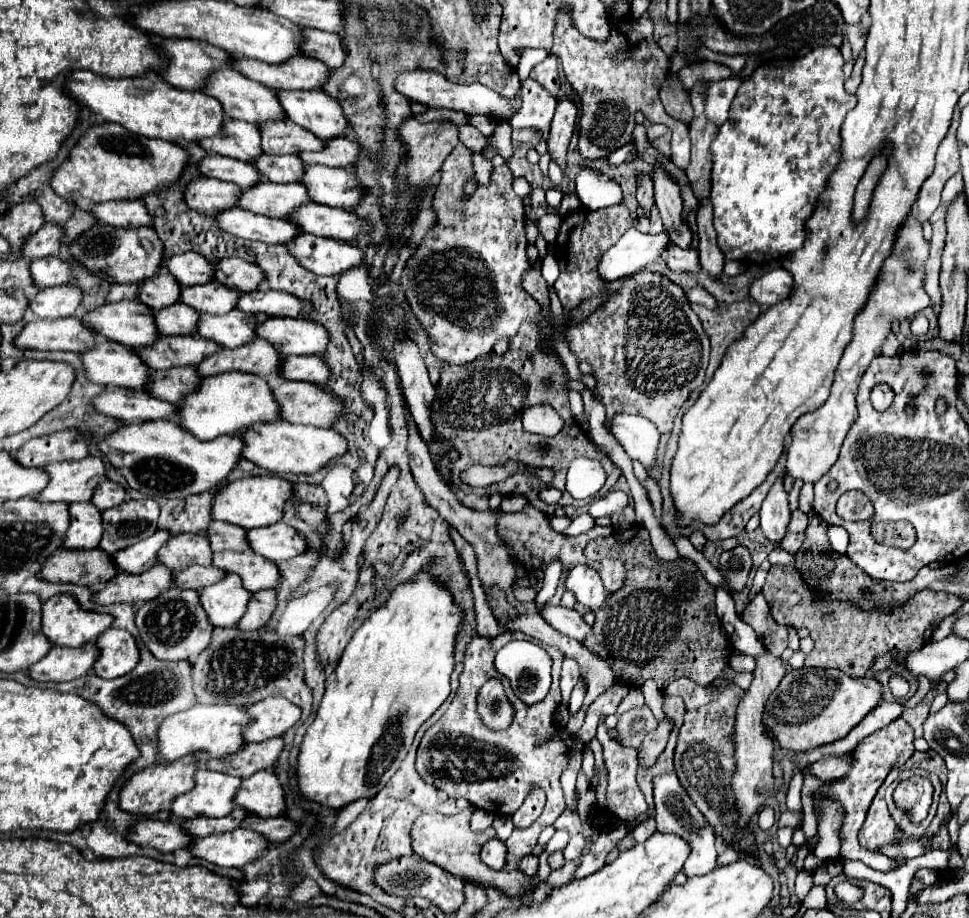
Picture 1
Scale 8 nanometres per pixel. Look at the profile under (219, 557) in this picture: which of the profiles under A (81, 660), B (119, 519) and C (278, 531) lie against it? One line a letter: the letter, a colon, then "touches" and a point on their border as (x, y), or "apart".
A: apart
B: apart
C: touches (263, 556)

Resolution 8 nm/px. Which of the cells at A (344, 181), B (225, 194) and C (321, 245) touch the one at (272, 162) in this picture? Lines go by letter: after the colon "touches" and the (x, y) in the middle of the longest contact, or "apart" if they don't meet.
A: touches (302, 173)
B: apart
C: apart

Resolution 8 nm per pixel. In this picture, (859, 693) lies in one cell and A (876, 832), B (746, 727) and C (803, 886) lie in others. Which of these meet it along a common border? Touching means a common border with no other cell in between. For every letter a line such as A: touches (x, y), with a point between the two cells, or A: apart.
A: apart
B: touches (764, 707)
C: apart

